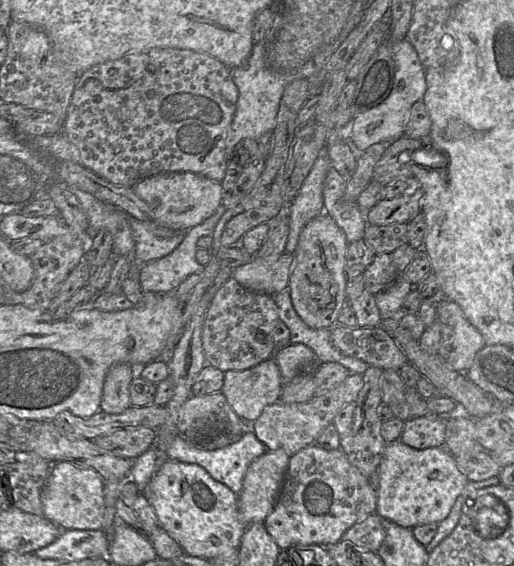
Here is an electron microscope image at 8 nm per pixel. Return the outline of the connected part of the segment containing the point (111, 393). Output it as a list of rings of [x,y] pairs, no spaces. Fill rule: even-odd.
[[[113,364],[105,377],[100,408],[106,413],[118,414],[129,408],[129,385],[133,378],[132,366]]]

